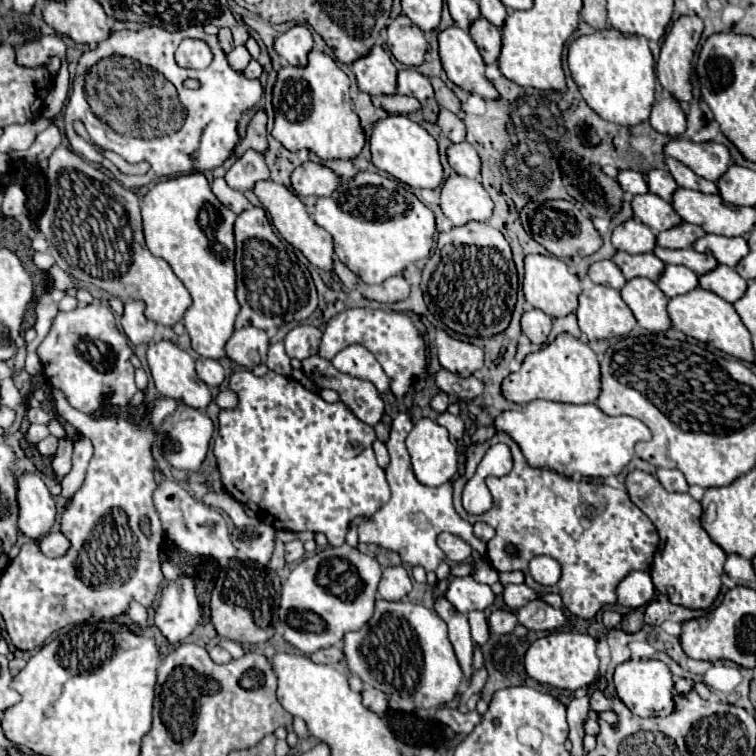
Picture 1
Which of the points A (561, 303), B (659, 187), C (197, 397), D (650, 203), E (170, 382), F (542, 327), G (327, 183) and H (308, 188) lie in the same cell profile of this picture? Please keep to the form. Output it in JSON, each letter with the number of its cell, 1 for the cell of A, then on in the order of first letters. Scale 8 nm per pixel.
{"A":1,"B":2,"C":3,"D":4,"E":3,"F":5,"G":6,"H":6}

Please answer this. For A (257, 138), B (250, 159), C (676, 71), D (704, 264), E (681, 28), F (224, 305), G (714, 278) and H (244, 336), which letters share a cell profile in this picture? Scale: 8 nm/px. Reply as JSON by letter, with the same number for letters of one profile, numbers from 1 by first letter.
{"A":1,"B":2,"C":3,"D":4,"E":3,"F":5,"G":6,"H":7}

